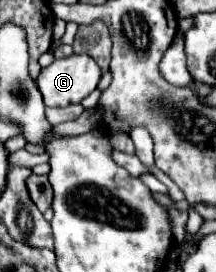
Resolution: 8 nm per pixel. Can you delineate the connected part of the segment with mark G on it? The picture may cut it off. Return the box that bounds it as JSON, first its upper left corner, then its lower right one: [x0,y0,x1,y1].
[37,55,101,107]

